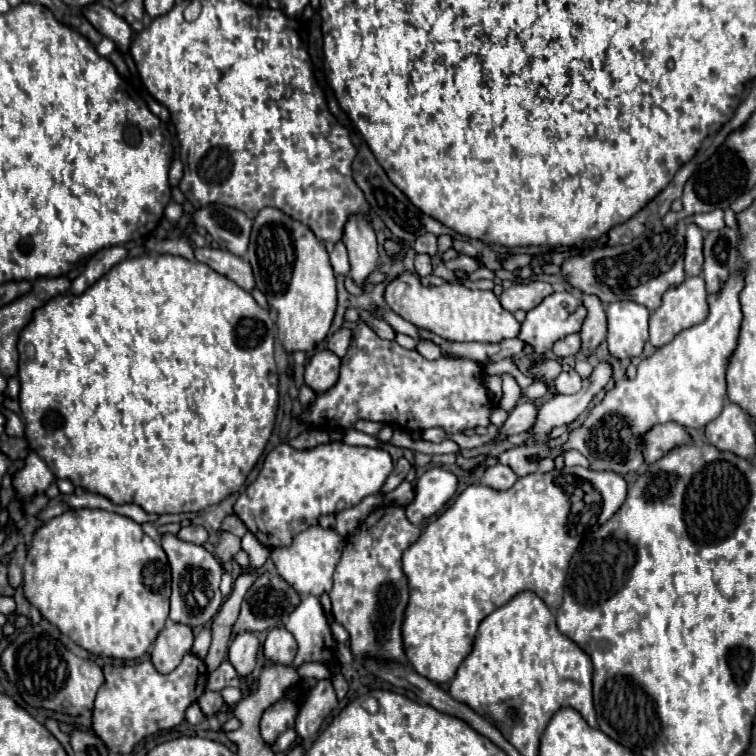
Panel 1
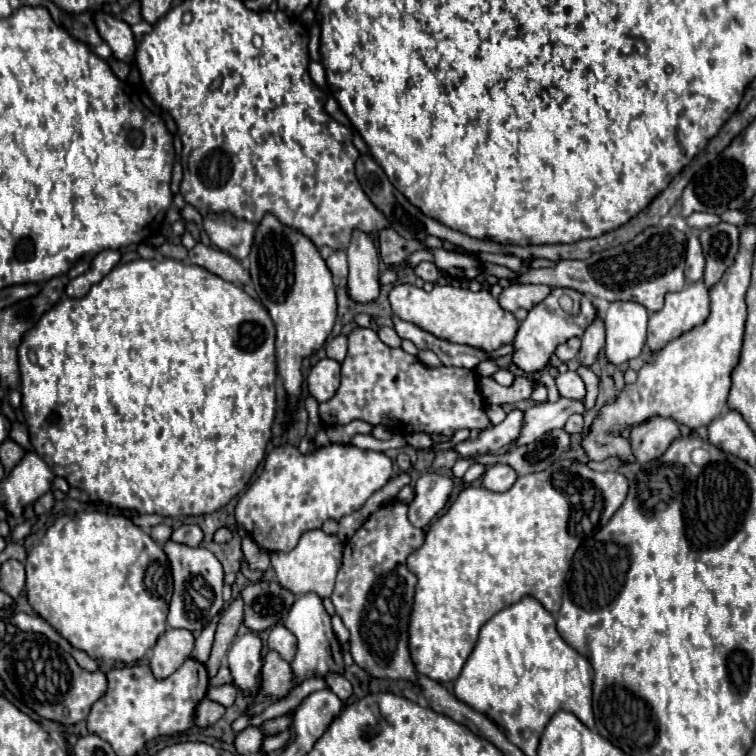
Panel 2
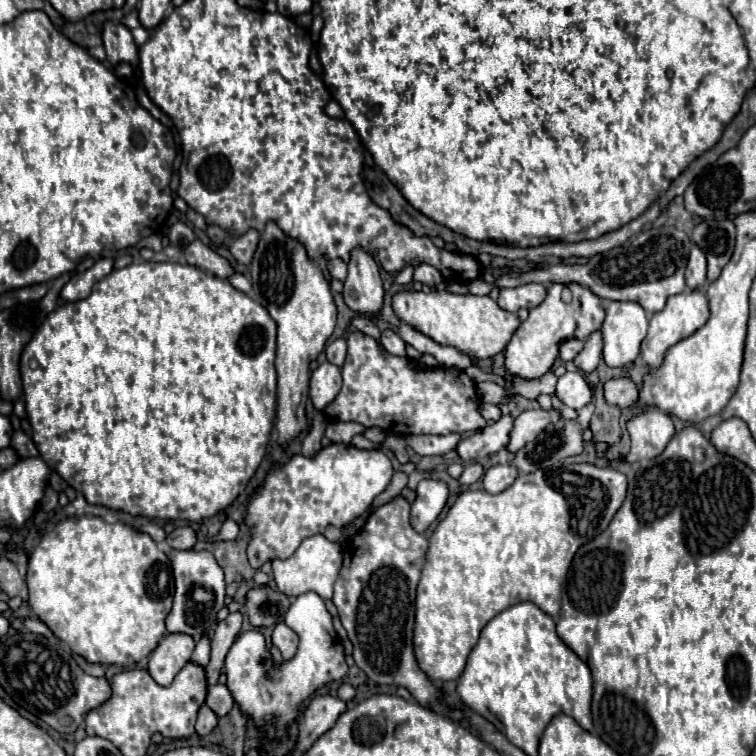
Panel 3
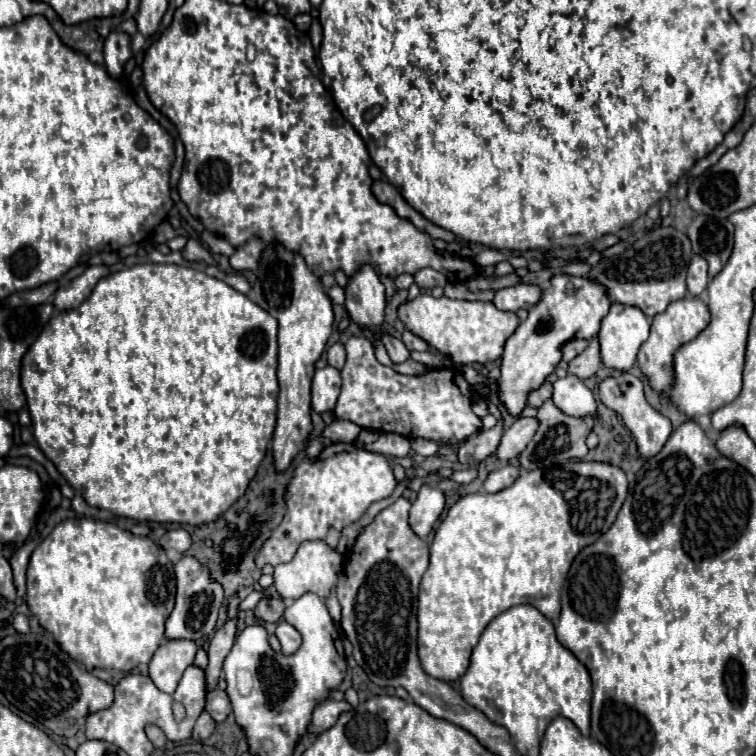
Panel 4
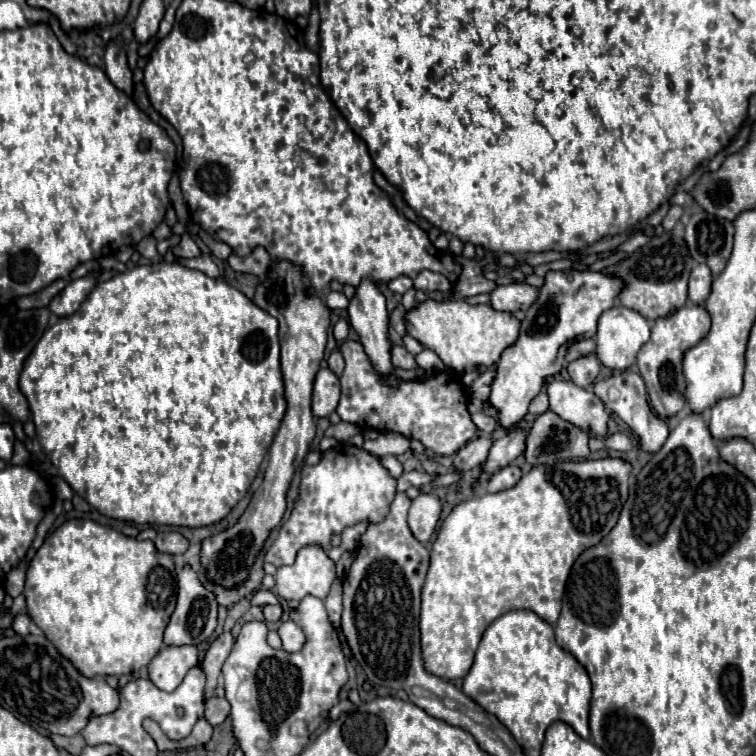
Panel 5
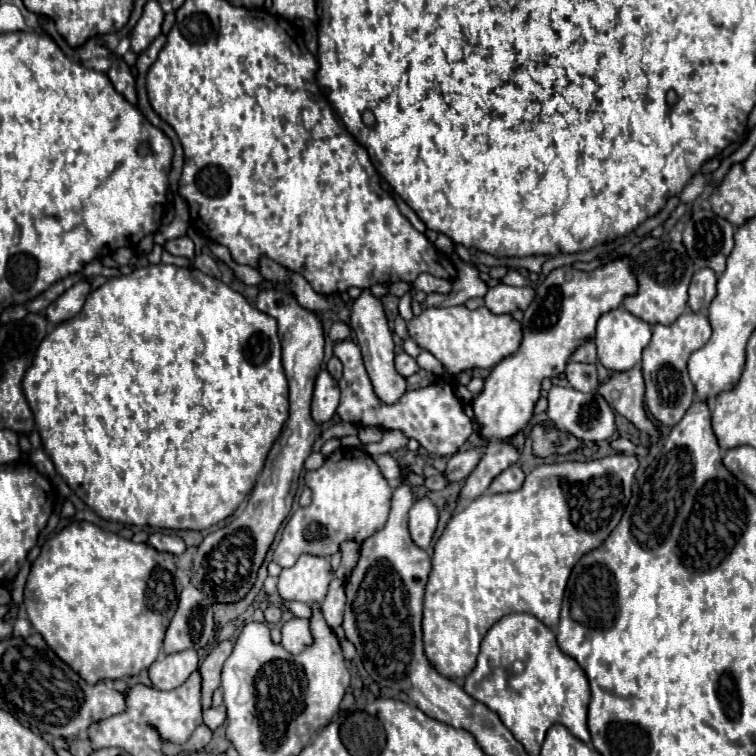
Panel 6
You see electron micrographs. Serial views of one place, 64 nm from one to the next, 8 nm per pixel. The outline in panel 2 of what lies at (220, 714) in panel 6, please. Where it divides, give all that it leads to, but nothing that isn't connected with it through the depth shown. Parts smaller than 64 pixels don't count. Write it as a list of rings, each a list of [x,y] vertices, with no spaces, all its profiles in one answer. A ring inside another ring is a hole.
[[[216,686],[216,688],[208,690],[208,698],[214,702],[220,702],[222,706],[232,706],[236,700],[236,694],[238,694],[238,690],[232,686]]]

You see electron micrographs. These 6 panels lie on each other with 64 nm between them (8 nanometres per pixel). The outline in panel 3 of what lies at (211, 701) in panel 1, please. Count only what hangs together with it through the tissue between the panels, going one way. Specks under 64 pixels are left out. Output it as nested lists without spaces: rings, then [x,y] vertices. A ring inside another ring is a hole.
[[[204,704],[204,706],[200,708],[200,712],[198,712],[196,732],[198,732],[200,736],[206,736],[206,734],[210,734],[210,732],[214,730],[216,724],[218,724],[218,716],[216,716],[216,712],[210,710],[210,708]]]

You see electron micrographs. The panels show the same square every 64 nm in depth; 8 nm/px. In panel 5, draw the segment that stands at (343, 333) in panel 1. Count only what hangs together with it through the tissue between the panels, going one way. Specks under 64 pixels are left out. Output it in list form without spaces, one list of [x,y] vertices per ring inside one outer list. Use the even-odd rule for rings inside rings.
[[[338,348],[332,350],[332,354],[330,354],[330,358],[328,358],[328,368],[330,368],[336,376],[342,374],[342,370],[344,370],[344,358],[342,358],[342,352],[340,352]]]

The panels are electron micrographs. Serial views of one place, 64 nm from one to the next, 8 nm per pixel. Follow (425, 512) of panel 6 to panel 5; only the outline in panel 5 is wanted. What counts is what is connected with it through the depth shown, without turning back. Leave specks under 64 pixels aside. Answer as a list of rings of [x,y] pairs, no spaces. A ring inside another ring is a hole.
[[[420,492],[420,496],[416,500],[412,500],[412,508],[408,514],[408,526],[410,526],[412,534],[416,536],[416,540],[420,540],[422,544],[426,544],[430,540],[430,536],[440,520],[440,512],[442,512],[442,504],[436,494]]]

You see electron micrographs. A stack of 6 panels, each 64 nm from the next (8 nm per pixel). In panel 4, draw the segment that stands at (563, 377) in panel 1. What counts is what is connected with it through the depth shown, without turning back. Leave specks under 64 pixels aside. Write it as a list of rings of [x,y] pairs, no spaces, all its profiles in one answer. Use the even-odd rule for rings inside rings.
[[[568,374],[566,378],[556,380],[552,400],[562,412],[570,416],[576,416],[576,418],[582,418],[586,414],[596,416],[596,398],[592,390],[586,388],[586,384],[574,374]]]

